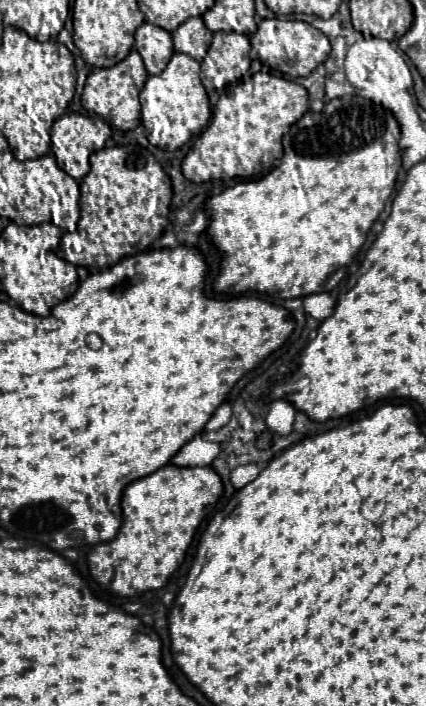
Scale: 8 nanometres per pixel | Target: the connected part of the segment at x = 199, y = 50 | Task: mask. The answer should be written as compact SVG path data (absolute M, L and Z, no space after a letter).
M192 17L184 21L176 31L172 31L174 37L174 51L186 53L196 61L202 61L206 57L206 51L212 43L212 31L204 25L202 17Z

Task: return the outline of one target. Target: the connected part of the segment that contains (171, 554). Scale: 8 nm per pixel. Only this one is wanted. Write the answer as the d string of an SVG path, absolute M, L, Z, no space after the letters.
M164 465L148 477L132 481L122 493L122 517L124 523L112 541L98 543L88 553L88 567L94 581L118 597L136 597L144 591L162 589L170 575L178 569L184 553L200 525L200 521L210 513L222 495L222 481L212 467L176 467Z

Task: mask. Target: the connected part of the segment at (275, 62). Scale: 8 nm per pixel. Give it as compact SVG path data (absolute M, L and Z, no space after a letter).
M262 19L258 31L250 37L252 60L257 59L262 64L286 73L290 77L306 77L310 75L316 65L324 63L330 55L330 41L320 33L320 29L304 23L304 21L290 21L290 19Z

